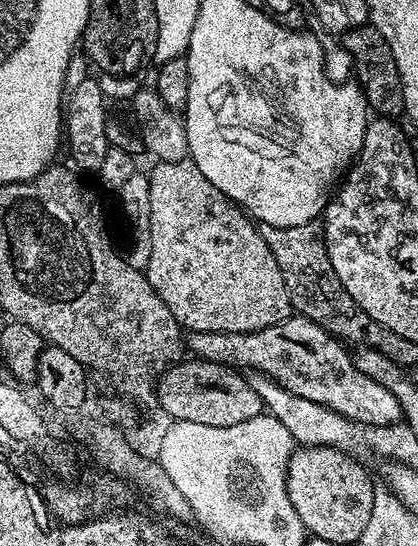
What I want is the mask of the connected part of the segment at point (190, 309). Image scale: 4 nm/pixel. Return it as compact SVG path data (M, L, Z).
M187 158L176 162L158 162L155 168L148 172L150 178L150 189L148 199L152 206L150 215L150 229L152 230L152 258L148 258L146 267L146 280L156 290L158 297L172 310L176 322L183 329L195 332L255 332L264 330L273 324L279 324L281 320L287 320L292 314L290 299L288 298L288 286L284 286L284 274L280 274L280 266L276 266L276 258L272 250L268 250L268 242L264 242L262 235L258 233L258 224L247 213L243 212L234 201L230 200L200 170L195 166L193 160Z

